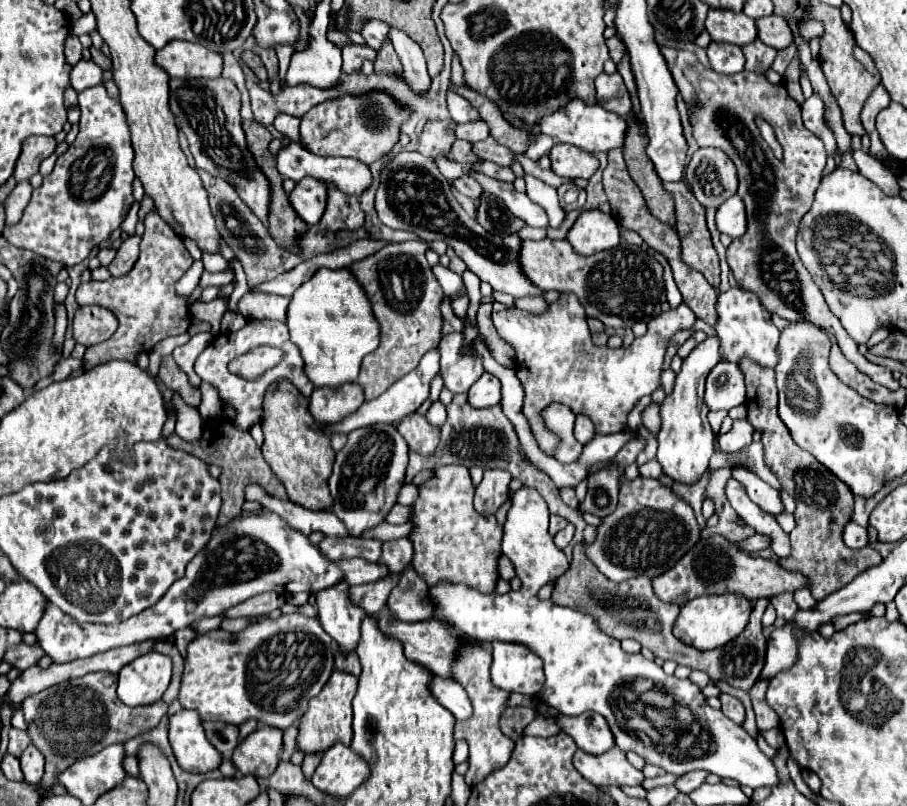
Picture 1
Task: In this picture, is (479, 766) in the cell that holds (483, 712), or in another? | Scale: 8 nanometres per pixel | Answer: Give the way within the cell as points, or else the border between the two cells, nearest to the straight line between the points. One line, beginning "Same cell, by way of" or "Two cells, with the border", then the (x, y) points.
Same cell, by way of (485, 739)

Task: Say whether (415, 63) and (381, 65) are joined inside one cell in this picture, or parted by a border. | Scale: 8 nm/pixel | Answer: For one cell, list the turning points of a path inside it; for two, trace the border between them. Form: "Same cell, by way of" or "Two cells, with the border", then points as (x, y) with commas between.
Two cells, with the border (389, 40), (391, 41), (391, 44), (394, 46), (394, 49), (396, 50), (396, 53), (398, 54), (400, 61), (402, 62), (405, 80)

